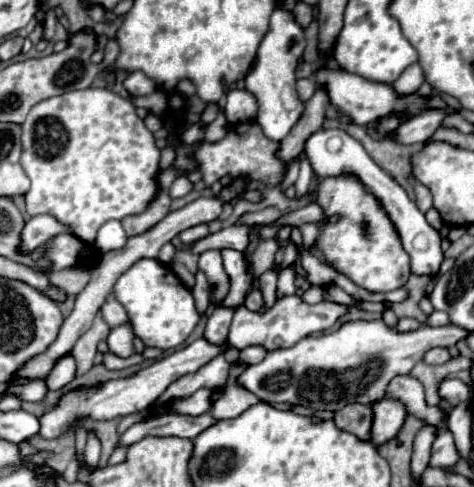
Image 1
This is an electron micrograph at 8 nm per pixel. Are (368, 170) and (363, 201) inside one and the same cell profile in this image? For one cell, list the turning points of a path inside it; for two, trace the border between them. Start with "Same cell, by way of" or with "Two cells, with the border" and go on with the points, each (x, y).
Two cells, with the border (319, 178), (341, 176), (342, 174), (357, 176), (381, 202), (388, 216), (393, 220), (404, 250), (410, 256), (411, 265)

